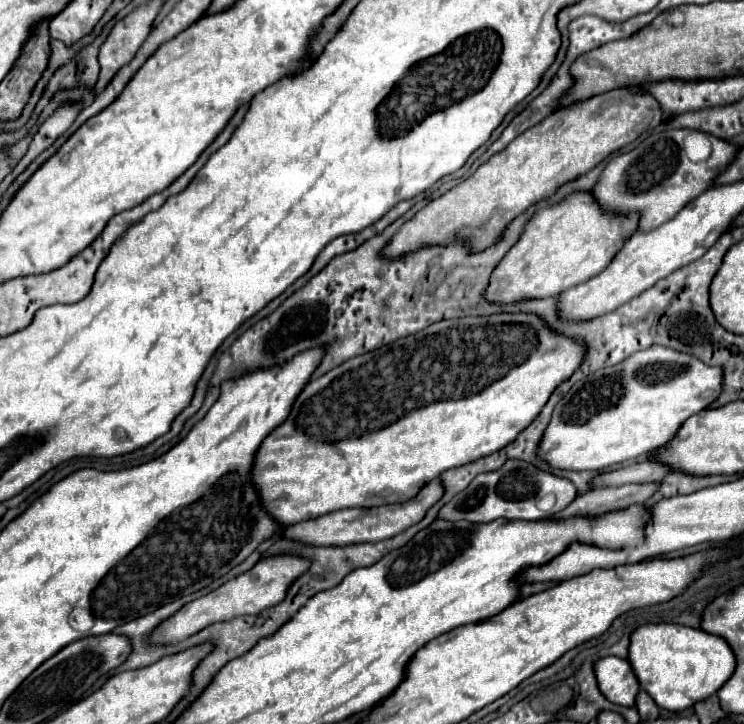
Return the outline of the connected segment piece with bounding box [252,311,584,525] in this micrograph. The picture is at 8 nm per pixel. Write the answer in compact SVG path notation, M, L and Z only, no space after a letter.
M492 313L484 317L460 317L460 319L444 319L438 323L432 323L424 331L398 339L392 345L386 345L382 349L364 353L360 357L354 357L340 367L328 371L326 375L312 379L304 391L298 395L294 409L286 423L282 423L278 429L274 429L264 443L260 445L256 453L256 467L252 469L252 479L256 481L256 489L260 489L262 505L266 507L272 517L276 517L284 525L294 525L300 521L316 519L326 513L344 509L344 507L380 507L390 503L402 503L418 495L418 491L428 485L432 479L440 477L446 469L460 467L466 463L472 463L488 453L498 451L500 447L510 445L520 431L524 431L538 415L540 409L546 405L548 397L554 393L554 389L568 381L576 369L580 369L580 361L584 361L584 345L580 345L580 337L566 337L558 331L550 329L544 319L536 313Z

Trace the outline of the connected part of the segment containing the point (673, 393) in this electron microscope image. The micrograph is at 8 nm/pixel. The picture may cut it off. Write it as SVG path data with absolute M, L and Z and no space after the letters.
M664 345L638 351L618 365L590 373L562 397L544 431L540 455L552 467L596 471L652 453L668 445L688 417L720 397L722 375L722 367L704 365L698 357Z

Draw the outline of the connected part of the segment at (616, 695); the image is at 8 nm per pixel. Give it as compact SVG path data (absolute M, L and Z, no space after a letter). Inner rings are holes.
M604 657L594 665L594 669L598 687L608 701L624 707L636 705L636 693L640 693L640 683L626 659Z

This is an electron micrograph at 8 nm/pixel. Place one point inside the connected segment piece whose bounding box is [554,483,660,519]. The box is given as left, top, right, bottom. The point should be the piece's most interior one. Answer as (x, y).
(600, 500)

